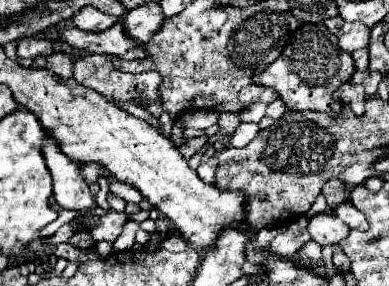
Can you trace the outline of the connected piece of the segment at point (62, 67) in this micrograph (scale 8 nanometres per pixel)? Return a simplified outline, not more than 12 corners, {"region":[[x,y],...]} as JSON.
{"region":[[65,53],[37,57],[33,67],[73,77],[73,61]]}

